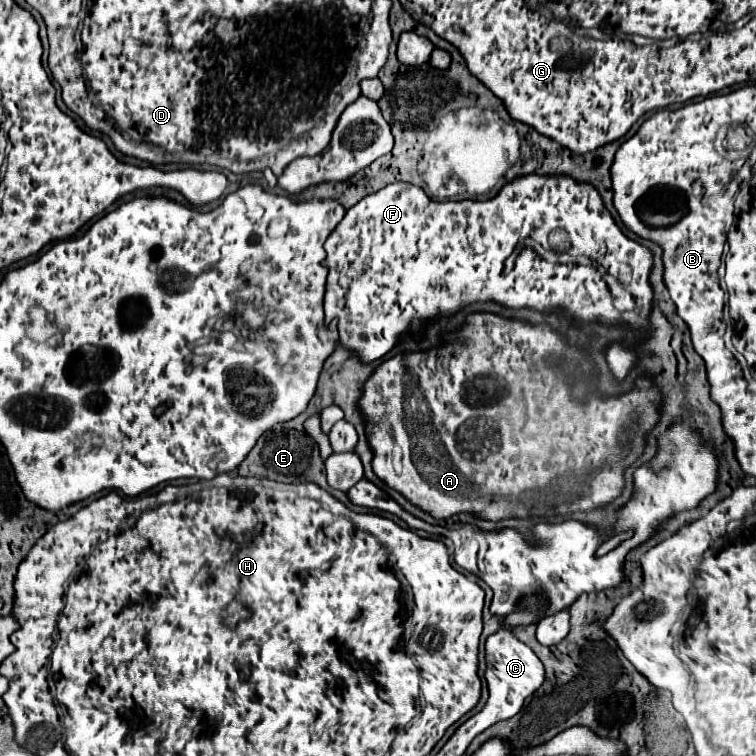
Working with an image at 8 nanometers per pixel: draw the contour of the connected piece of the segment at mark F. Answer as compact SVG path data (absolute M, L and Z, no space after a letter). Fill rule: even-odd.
M568 174L516 176L490 200L460 202L436 202L430 200L420 186L394 182L364 196L358 204L348 208L342 222L324 242L324 250L324 266L328 268L324 324L328 326L334 318L338 320L338 344L354 354L362 364L370 364L386 356L402 340L402 336L410 336L414 342L420 342L430 322L452 318L472 302L496 302L512 310L532 308L540 314L562 316L578 328L590 322L616 326L618 320L618 324L624 324L626 320L614 308L614 298L604 280L604 274L618 276L622 262L632 266L632 280L622 288L630 292L638 304L632 312L634 316L630 316L626 324L630 326L630 332L640 334L638 342L644 342L650 336L650 312L654 306L654 288L650 284L654 260L652 250L622 234L606 210L602 196L590 182L578 182ZM554 228L564 228L570 234L568 250L556 252L550 248L548 232ZM520 240L526 240L526 246L518 252L512 272L504 276L504 260L514 252Z

